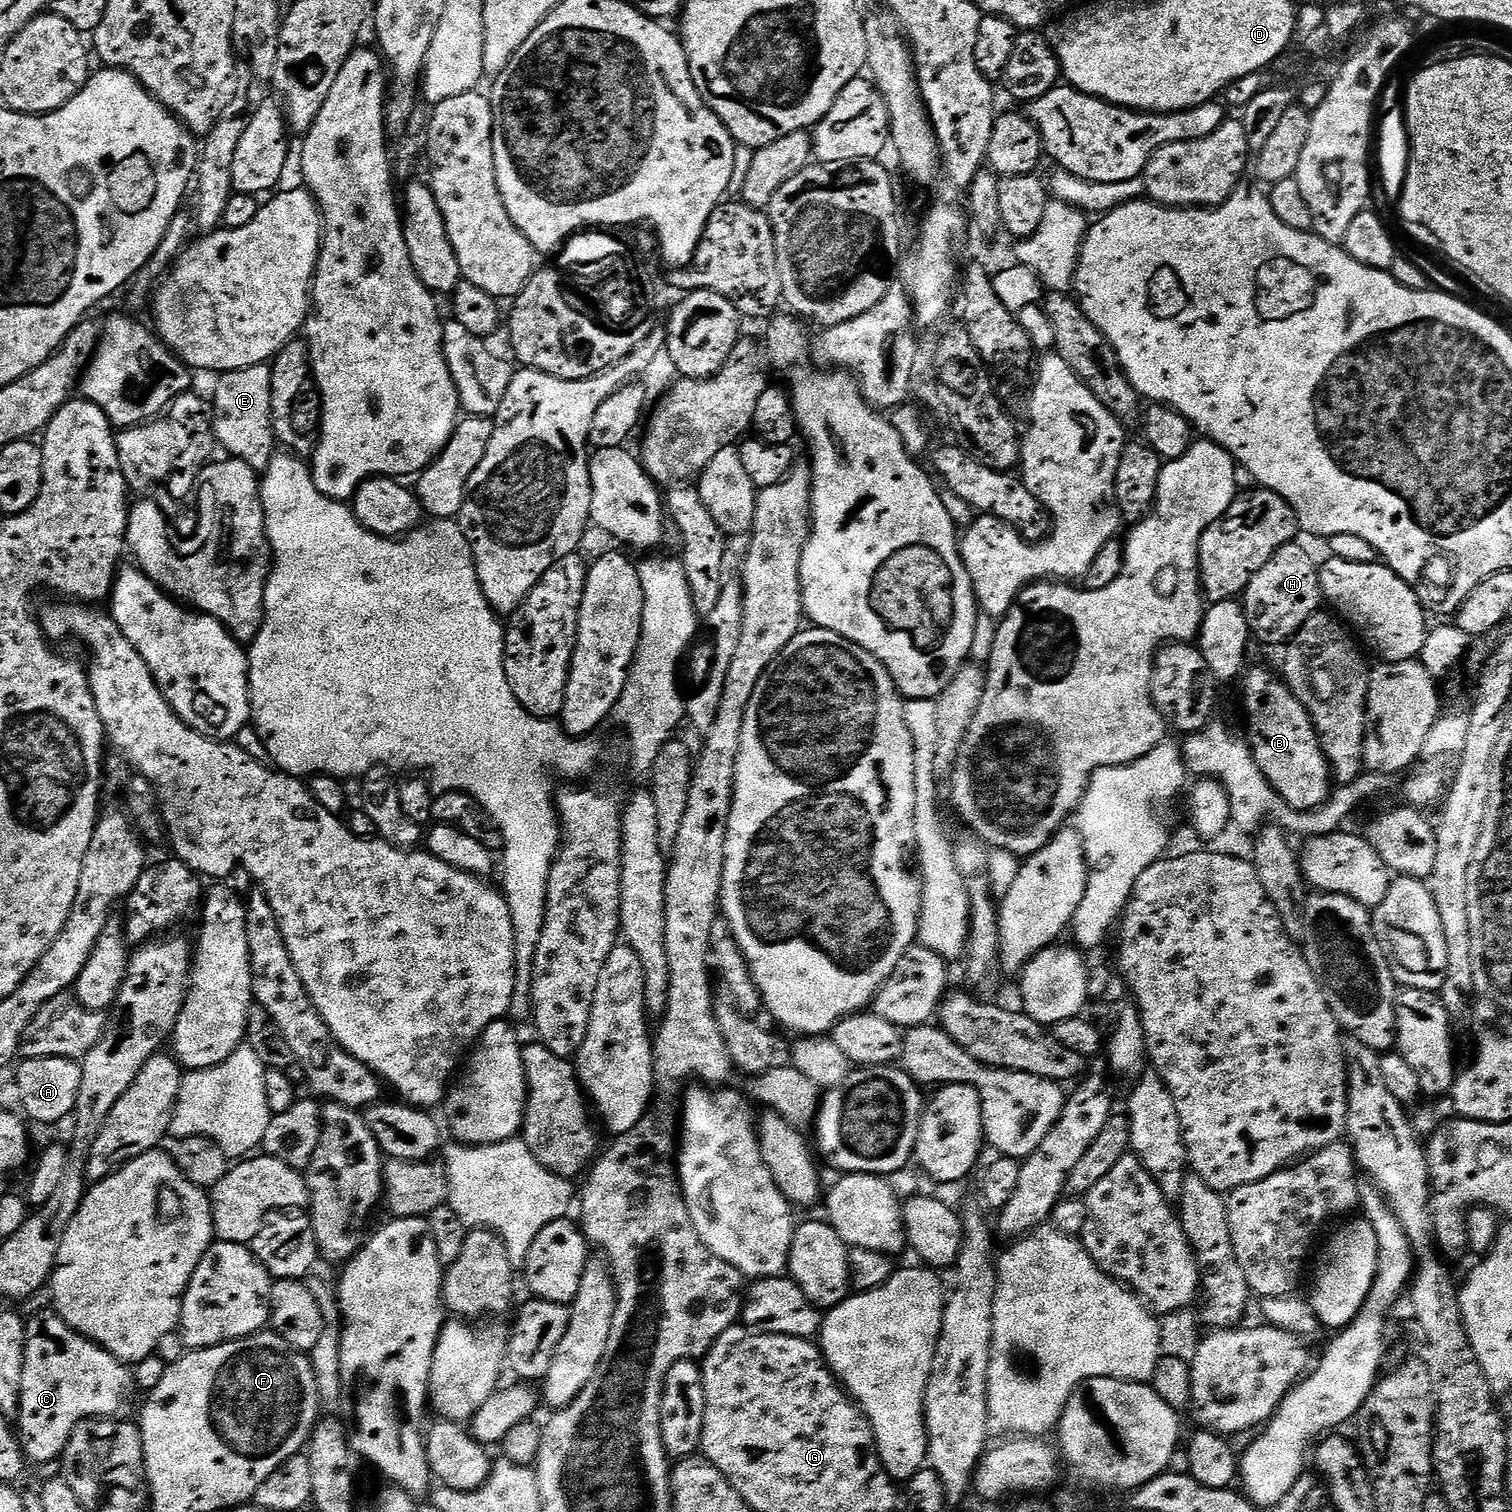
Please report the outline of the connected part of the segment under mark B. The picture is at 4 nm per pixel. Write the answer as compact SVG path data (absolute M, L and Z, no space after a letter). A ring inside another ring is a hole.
M1249 667L1243 682L1244 708L1248 711L1246 736L1262 774L1294 810L1322 806L1333 795L1334 777L1310 714L1277 673L1275 676L1264 668Z

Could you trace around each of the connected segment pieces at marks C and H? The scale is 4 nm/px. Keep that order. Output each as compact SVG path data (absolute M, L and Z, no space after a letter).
M55 1310L39 1312L27 1317L26 1366L22 1376L22 1402L18 1417L18 1435L24 1455L33 1465L39 1466L51 1460L60 1460L70 1442L72 1432L81 1420L116 1418L132 1396L133 1369L110 1354L101 1344L87 1340L76 1332Z
M1293 542L1282 546L1250 578L1242 597L1242 605L1246 622L1249 624L1251 635L1261 640L1264 644L1287 645L1293 636L1302 630L1302 626L1312 615L1321 611L1322 593L1320 590L1320 569L1317 561L1312 561L1312 556L1300 545Z

